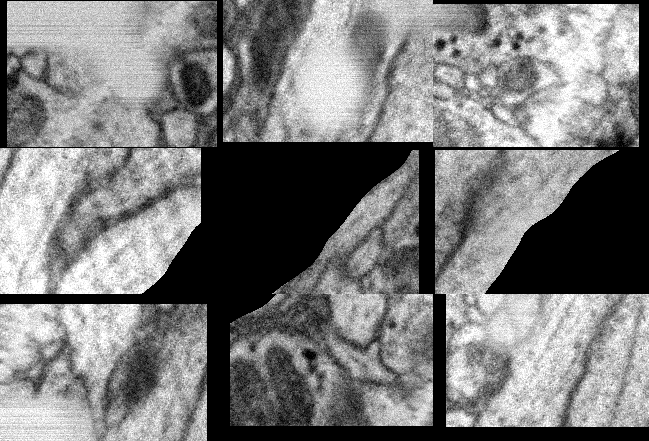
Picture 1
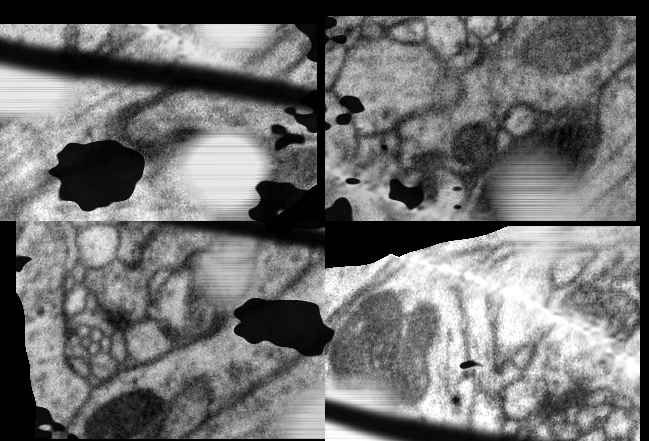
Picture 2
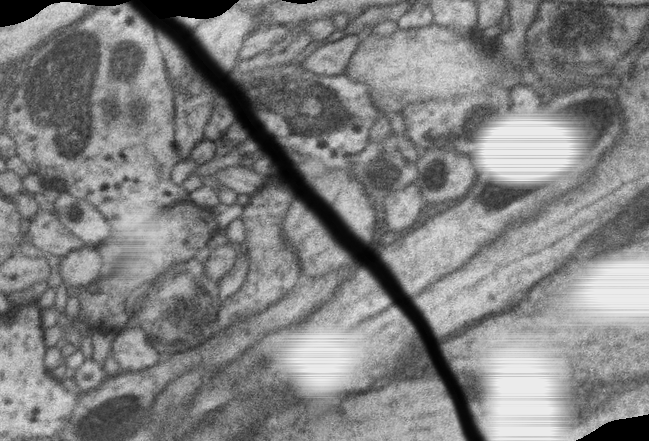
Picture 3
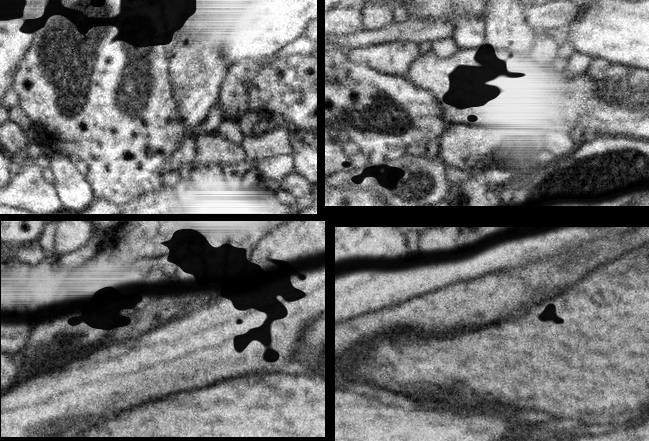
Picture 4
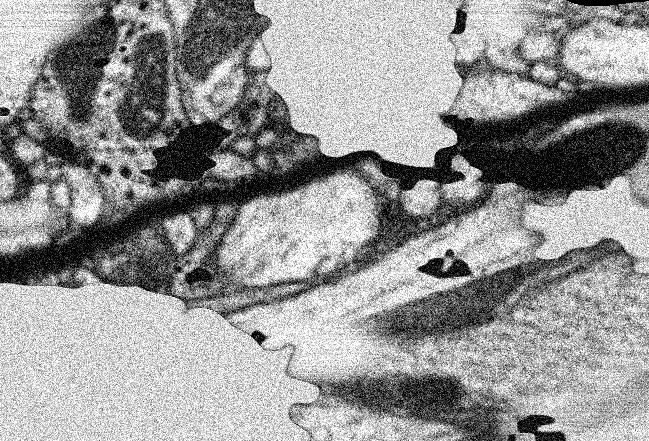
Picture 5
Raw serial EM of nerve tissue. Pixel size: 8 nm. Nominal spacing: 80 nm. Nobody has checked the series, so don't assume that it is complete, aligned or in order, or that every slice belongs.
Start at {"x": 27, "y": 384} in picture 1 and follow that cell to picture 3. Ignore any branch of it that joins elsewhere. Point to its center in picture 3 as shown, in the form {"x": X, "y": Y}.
{"x": 238, "y": 180}

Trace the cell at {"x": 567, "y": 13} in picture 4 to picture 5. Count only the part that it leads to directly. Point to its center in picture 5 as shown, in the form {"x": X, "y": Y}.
{"x": 537, "y": 46}

